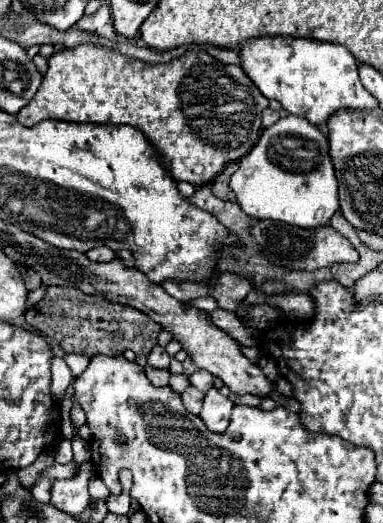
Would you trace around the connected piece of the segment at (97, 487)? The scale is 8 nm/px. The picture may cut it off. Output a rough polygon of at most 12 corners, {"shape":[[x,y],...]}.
{"shape":[[99,477],[90,479],[92,498],[105,499],[109,490]]}

